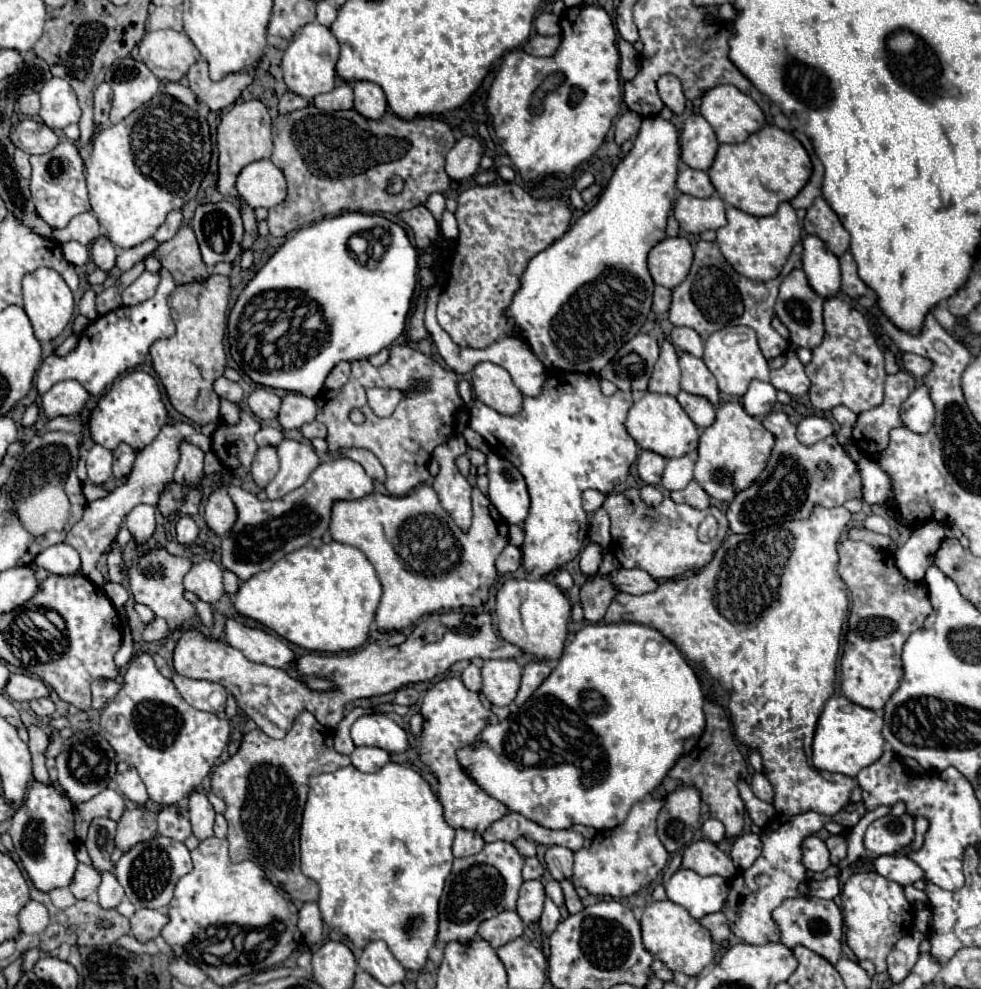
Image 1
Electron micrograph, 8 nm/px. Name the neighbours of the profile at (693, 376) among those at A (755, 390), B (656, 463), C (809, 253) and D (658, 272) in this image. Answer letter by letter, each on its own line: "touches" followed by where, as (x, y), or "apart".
A: apart
B: apart
C: apart
D: apart

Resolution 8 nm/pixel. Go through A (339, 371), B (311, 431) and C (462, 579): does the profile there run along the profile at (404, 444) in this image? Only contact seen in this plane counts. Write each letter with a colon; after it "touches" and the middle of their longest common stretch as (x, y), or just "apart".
A: touches (344, 384)
B: touches (324, 425)
C: touches (395, 495)

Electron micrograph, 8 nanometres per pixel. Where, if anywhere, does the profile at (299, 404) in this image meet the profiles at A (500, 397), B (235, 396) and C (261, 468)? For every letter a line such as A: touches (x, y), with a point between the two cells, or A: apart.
A: apart
B: apart
C: apart

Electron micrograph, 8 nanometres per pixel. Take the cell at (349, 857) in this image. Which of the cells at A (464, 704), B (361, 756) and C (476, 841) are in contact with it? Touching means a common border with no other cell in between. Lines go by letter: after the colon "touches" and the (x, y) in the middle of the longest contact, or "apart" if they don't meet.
A: touches (443, 812)
B: touches (369, 772)
C: touches (453, 843)

